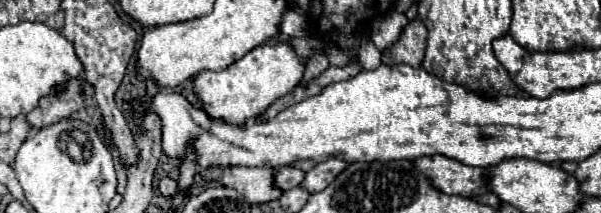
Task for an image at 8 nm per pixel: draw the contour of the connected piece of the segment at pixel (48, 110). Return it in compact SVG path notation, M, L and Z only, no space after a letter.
M73 80L61 94L53 98L43 98L39 106L27 114L27 122L31 124L33 130L39 130L43 126L49 126L63 118L73 116L81 106L83 106L81 82Z

